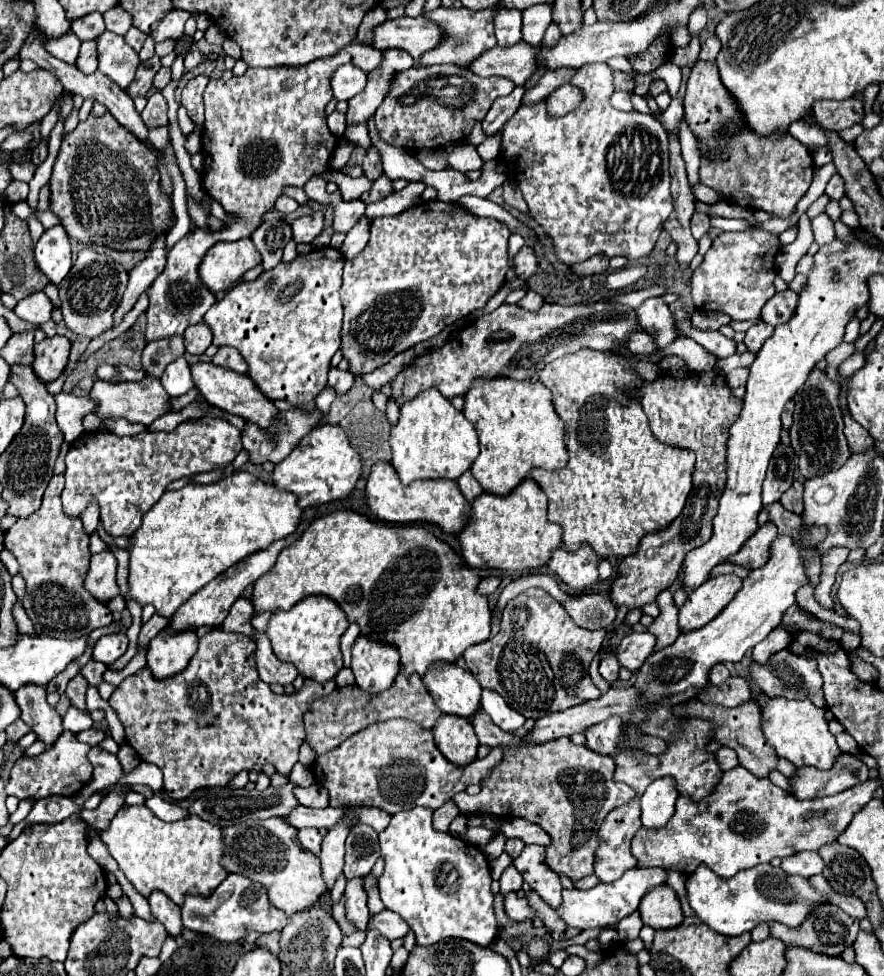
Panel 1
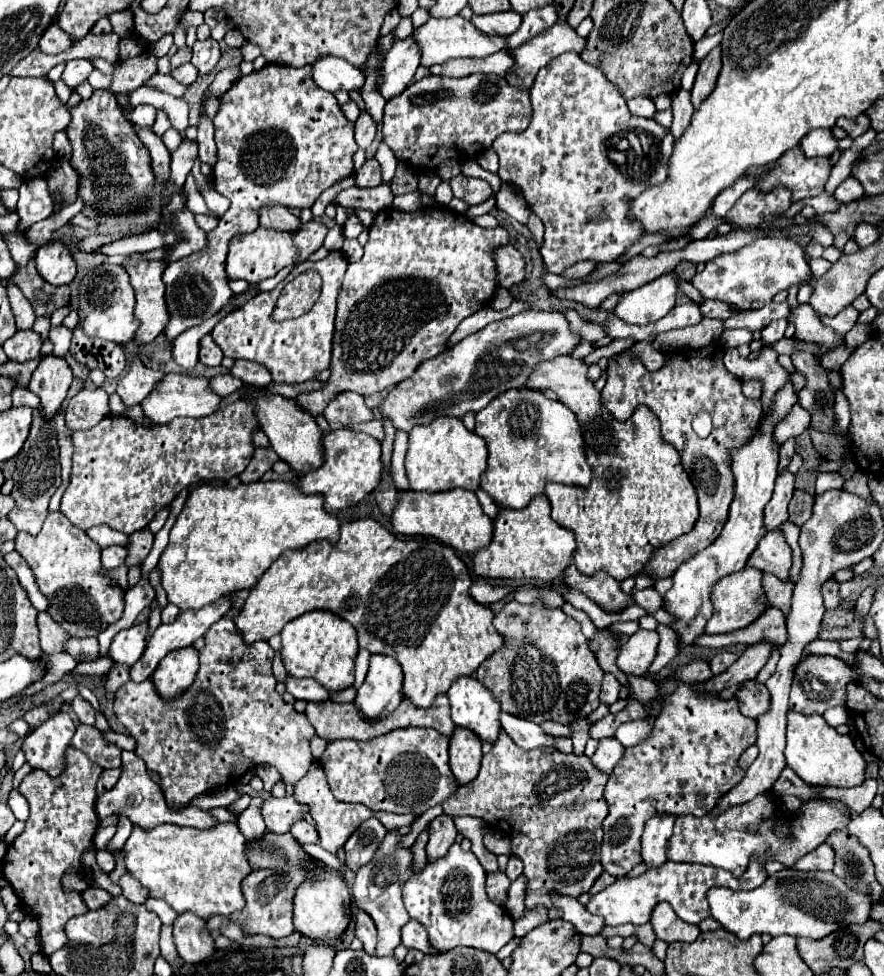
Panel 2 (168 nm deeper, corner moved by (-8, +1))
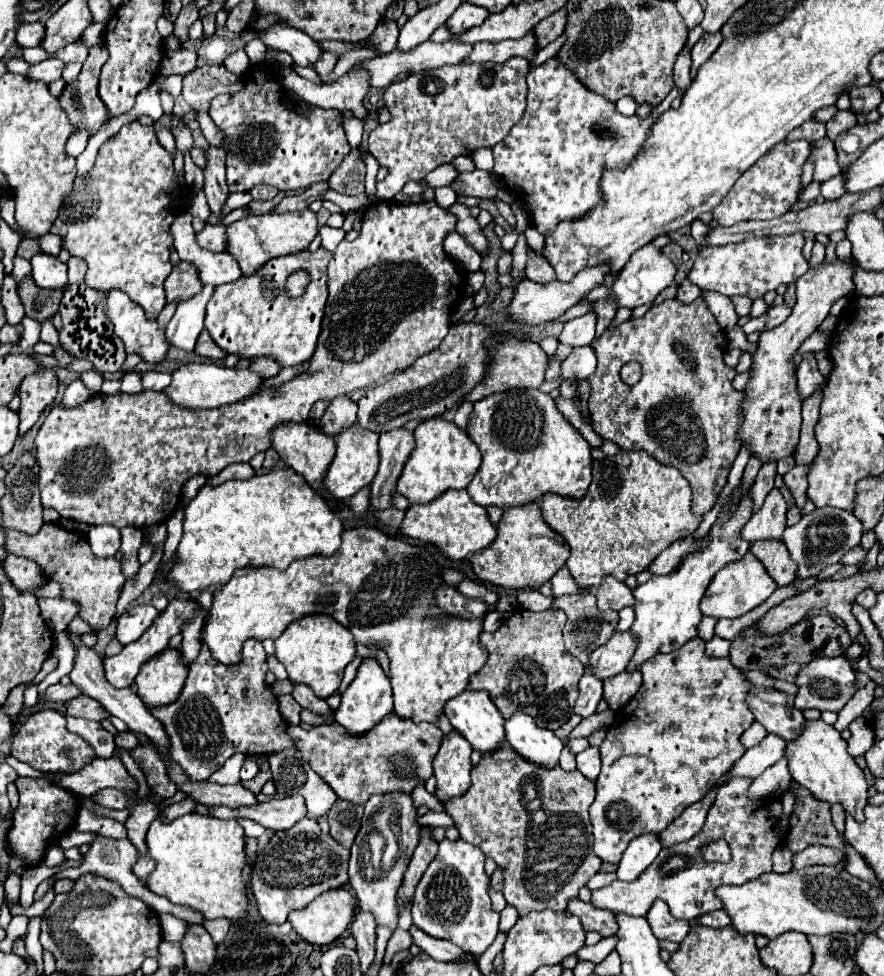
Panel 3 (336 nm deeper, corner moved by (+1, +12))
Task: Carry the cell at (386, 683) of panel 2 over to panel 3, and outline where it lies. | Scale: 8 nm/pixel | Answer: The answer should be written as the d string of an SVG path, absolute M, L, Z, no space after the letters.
M364 660L354 682L348 686L348 690L342 694L342 704L334 712L334 720L344 726L344 730L350 736L364 736L374 728L384 716L392 712L392 686L386 678L384 670L380 668L378 660Z

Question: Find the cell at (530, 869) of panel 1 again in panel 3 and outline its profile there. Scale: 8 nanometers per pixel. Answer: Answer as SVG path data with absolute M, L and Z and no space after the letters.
M574 898L568 902L568 912L578 914L582 920L582 926L588 932L594 930L594 932L602 934L602 938L616 934L616 920L614 920L612 912L608 912L608 910L596 908L592 904L586 904L586 902L580 902L578 898Z

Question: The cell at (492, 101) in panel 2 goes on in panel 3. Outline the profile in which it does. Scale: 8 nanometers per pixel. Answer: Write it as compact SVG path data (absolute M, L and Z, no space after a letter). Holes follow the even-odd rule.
M514 56L504 64L458 64L458 66L440 66L434 70L424 70L406 76L404 80L392 82L384 92L384 106L392 114L390 122L380 124L372 130L368 138L368 152L376 158L376 162L388 168L388 176L376 184L378 200L392 200L406 182L424 180L428 172L436 166L452 162L456 156L472 156L478 148L492 148L504 136L508 136L510 128L524 114L524 96L526 96L526 74L530 62L526 58ZM490 74L490 82L484 84L482 78Z

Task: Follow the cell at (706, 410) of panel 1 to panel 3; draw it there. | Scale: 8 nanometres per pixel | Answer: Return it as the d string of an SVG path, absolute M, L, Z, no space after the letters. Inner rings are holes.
M676 298L664 300L662 304L652 306L642 318L632 318L620 326L606 328L604 334L592 342L592 350L598 356L598 366L588 378L588 410L594 432L624 450L638 448L660 460L660 464L678 468L692 488L692 512L700 516L714 506L714 500L724 488L730 466L740 450L740 444L736 444L736 428L740 428L736 404L740 404L740 392L732 388L736 372L724 364L724 338L718 328L716 318L710 314L702 298L696 298L692 304L682 304ZM632 360L640 362L642 366L642 378L636 386L628 386L620 380L620 368ZM674 400L692 412L672 412Z

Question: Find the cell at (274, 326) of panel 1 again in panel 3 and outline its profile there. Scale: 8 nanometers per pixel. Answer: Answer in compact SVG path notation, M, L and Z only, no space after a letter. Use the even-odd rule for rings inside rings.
M324 248L318 252L304 250L298 254L278 256L250 276L240 276L236 282L216 286L206 310L206 330L212 340L228 354L250 354L240 358L272 356L282 366L298 366L310 360L316 350L324 304L328 298L326 266L330 258L332 254ZM298 270L306 270L310 274L310 284L302 296L288 298L284 290L286 280Z

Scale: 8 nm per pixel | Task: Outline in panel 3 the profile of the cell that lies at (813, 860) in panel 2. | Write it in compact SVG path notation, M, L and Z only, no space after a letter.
M808 846L804 852L794 854L794 868L806 868L806 866L816 866L816 864L826 864L826 866L836 866L844 860L842 850L834 850L828 846Z

